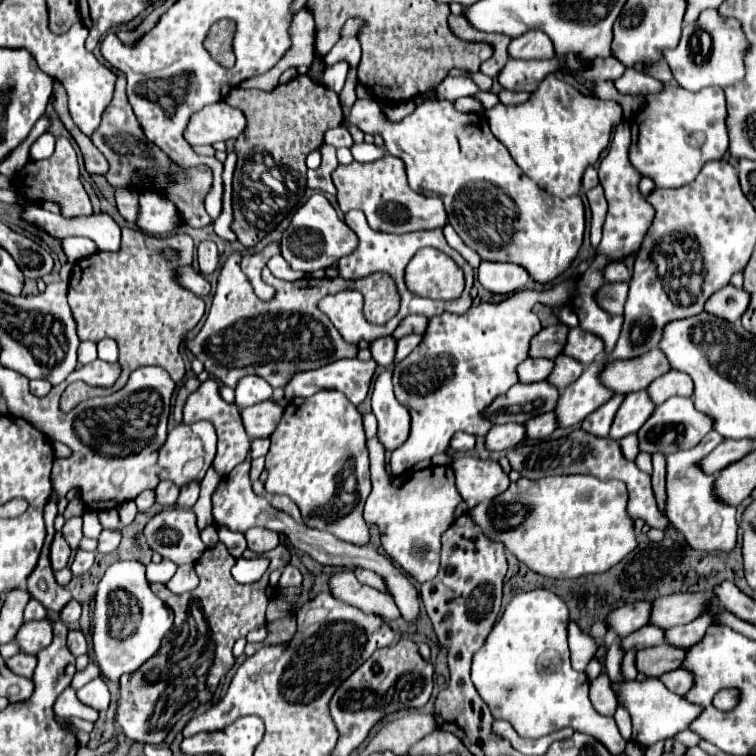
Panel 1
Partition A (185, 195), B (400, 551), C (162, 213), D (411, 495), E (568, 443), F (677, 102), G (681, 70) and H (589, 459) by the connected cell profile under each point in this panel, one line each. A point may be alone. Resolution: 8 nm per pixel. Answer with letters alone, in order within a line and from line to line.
A
B D
C
E H
F
G

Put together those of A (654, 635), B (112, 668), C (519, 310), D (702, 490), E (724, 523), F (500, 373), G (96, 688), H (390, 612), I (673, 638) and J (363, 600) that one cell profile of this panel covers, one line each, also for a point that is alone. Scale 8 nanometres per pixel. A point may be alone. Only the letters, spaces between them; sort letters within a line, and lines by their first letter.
A
B
C F
D E
G
H J
I

